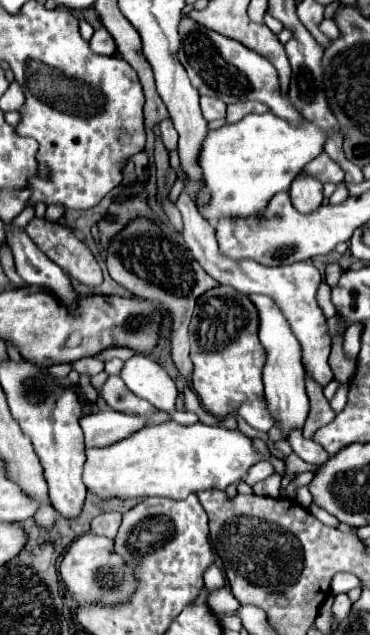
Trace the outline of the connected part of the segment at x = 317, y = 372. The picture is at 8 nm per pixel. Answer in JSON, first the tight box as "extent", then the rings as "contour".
{"extent":[176,192,332,386],"contour":[[[186,192],[180,194],[178,202],[176,202],[182,218],[184,218],[184,242],[186,248],[192,252],[192,256],[200,262],[200,266],[220,284],[228,284],[234,286],[236,290],[242,290],[244,294],[264,294],[270,296],[280,310],[284,312],[294,336],[300,340],[302,344],[302,352],[304,352],[304,366],[308,370],[308,374],[312,378],[316,378],[316,382],[320,382],[322,386],[326,386],[332,380],[332,370],[328,364],[328,356],[330,356],[330,336],[328,336],[328,328],[326,328],[326,318],[316,302],[316,290],[318,284],[322,280],[320,272],[316,266],[308,264],[308,262],[294,262],[290,266],[274,266],[274,268],[266,268],[266,266],[258,266],[258,262],[234,262],[230,258],[222,258],[222,254],[218,254],[218,244],[214,238],[214,226],[204,220],[194,202],[190,200],[190,196]]]}

